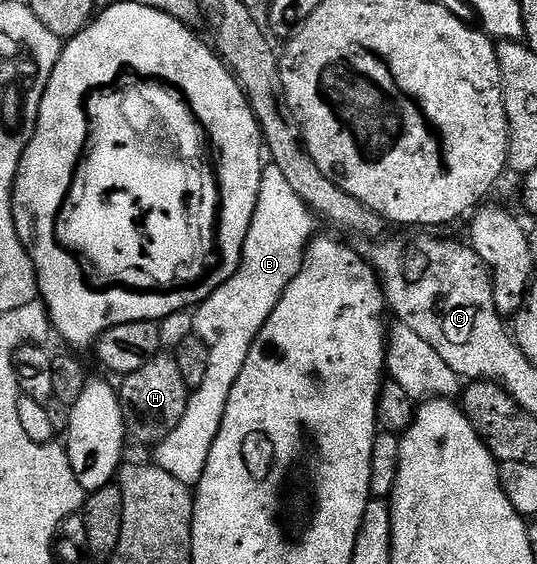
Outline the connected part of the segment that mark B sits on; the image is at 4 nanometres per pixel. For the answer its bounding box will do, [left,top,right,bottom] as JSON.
[155,163,315,486]

